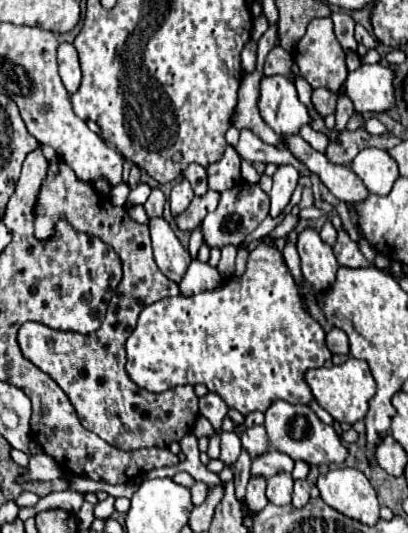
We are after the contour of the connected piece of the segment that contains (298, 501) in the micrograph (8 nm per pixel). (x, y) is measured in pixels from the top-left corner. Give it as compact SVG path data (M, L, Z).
M294 480L294 494L292 494L292 504L296 508L302 508L310 500L310 482L308 480Z

